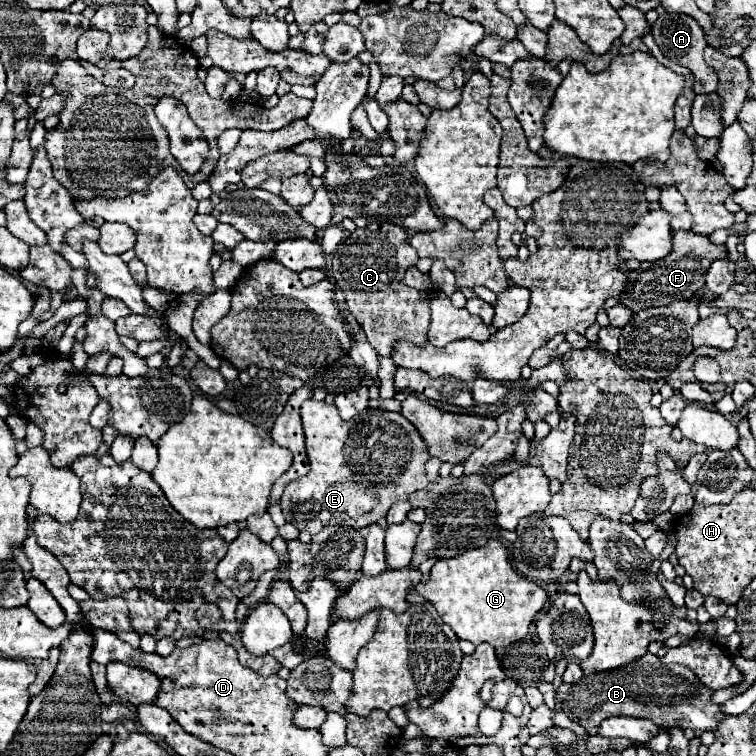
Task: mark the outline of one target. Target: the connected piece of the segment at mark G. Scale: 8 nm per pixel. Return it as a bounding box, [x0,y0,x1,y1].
[415,540,547,648]

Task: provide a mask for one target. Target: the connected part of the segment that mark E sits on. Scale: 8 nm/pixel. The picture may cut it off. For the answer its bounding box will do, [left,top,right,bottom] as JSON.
[281,400,429,534]

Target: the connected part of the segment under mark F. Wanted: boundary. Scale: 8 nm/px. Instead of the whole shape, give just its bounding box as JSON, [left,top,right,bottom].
[619,230,727,312]

